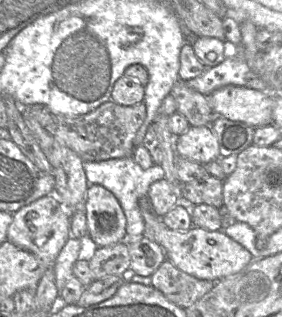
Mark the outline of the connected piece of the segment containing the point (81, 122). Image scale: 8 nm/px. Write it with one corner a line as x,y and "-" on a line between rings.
111,100
77,117
54,113
42,104
34,104
27,109
55,141
74,151
83,162
133,157
134,139
146,118
146,107
143,102
133,106
122,106

